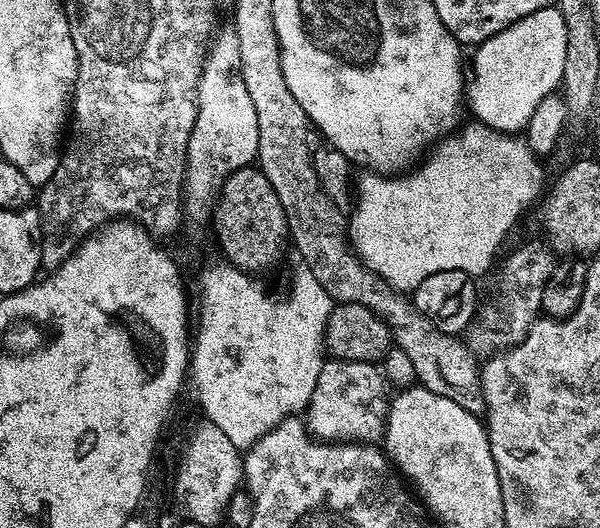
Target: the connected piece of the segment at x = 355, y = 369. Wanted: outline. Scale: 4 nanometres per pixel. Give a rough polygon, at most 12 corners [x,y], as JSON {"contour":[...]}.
{"contour":[[330,358],[304,413],[315,441],[374,446],[388,395],[374,364]]}

